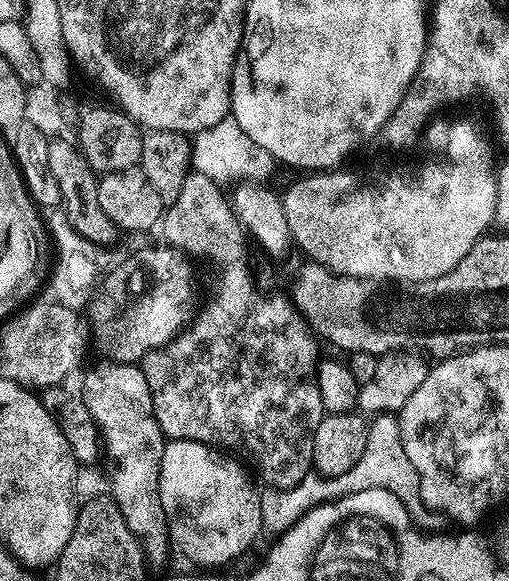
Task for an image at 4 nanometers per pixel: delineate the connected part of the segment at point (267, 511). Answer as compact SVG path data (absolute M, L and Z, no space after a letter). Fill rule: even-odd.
M381 412L374 418L377 419L369 422L369 435L367 444L363 448L363 456L359 456L359 464L355 464L351 472L332 476L322 476L311 472L289 490L261 494L262 531L268 532L272 528L273 509L282 510L285 514L293 514L292 516L300 516L308 510L322 506L324 502L335 502L338 498L346 498L348 494L354 494L367 488L383 488L394 494L405 505L405 511L408 512L410 519L422 531L437 532L442 529L442 519L423 504L419 492L419 476L415 472L415 467L411 465L411 460L407 460L407 452L403 452L403 440L399 436L399 424L396 417L392 413Z

